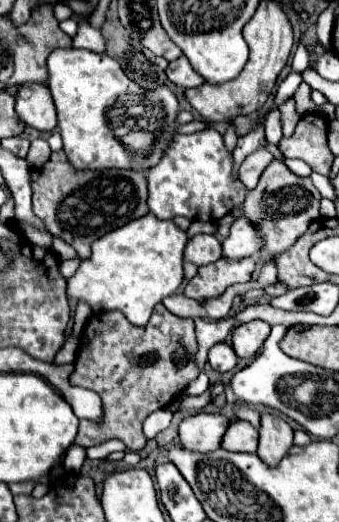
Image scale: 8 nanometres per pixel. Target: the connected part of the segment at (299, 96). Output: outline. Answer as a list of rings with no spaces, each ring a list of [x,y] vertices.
[[[301,83],[293,97],[295,97],[295,101],[297,101],[297,113],[299,113],[299,115],[311,113],[311,111],[315,109],[315,103],[313,103],[313,99],[311,99],[311,87],[309,87],[309,85]]]

